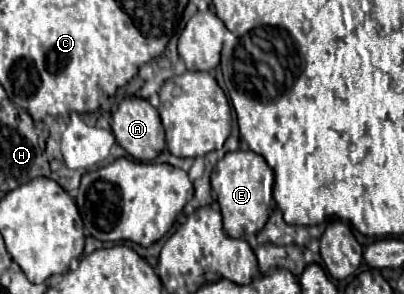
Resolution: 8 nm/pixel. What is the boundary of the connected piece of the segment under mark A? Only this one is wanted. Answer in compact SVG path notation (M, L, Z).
M124 98L118 104L110 126L116 142L136 160L152 162L162 150L168 150L160 116L144 98Z

